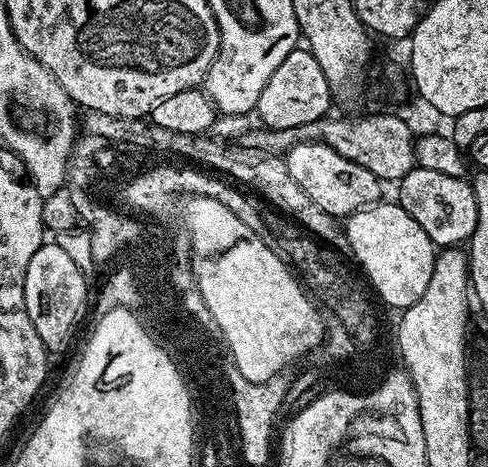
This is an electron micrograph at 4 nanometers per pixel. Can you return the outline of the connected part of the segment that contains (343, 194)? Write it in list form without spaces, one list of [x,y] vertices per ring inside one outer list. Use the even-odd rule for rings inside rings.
[[[313,140],[292,146],[285,153],[284,165],[297,186],[332,218],[348,218],[353,212],[359,212],[361,208],[368,208],[383,199],[383,181],[378,180],[372,170],[364,170],[364,166],[348,162],[344,154],[336,154],[336,150],[327,144]]]

